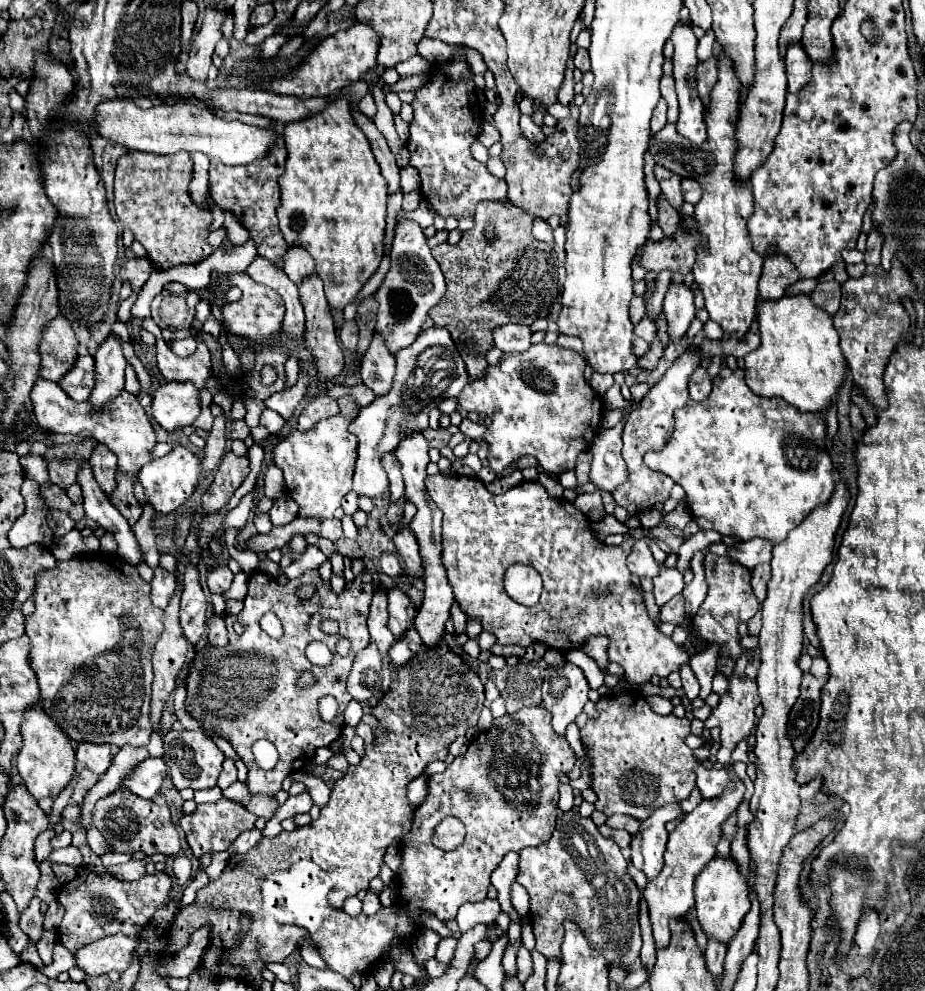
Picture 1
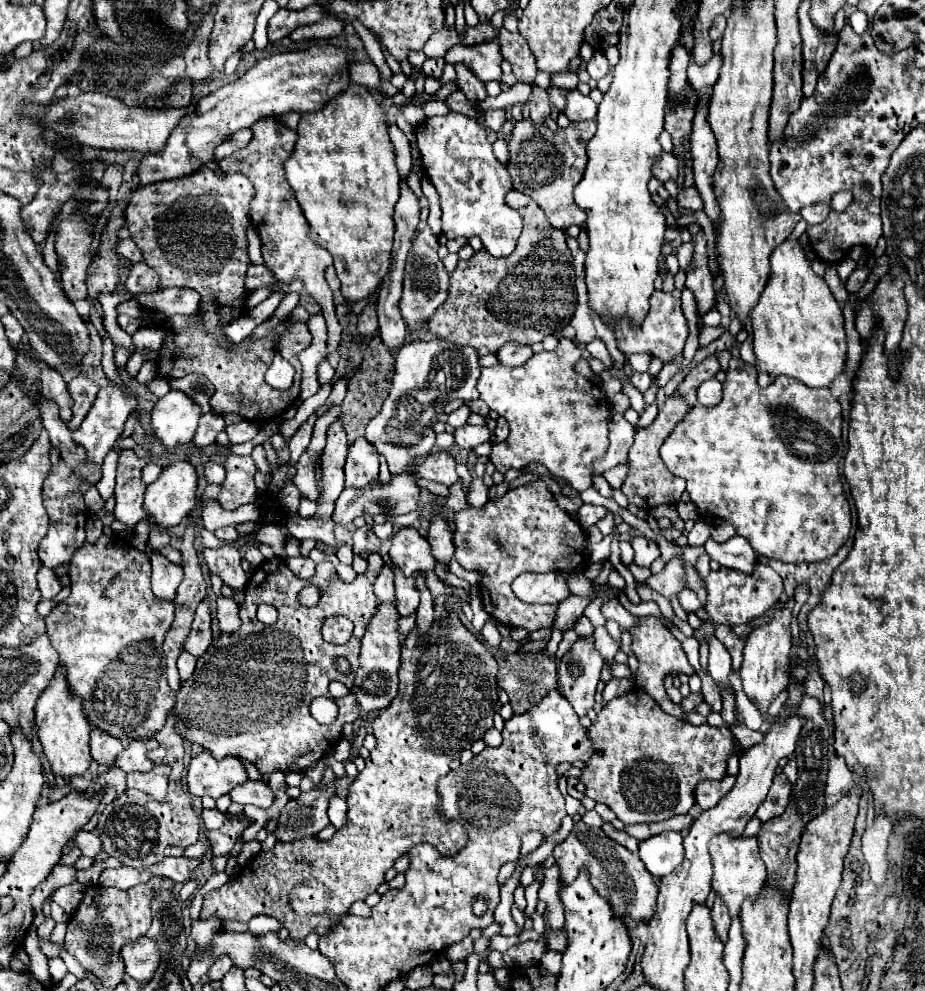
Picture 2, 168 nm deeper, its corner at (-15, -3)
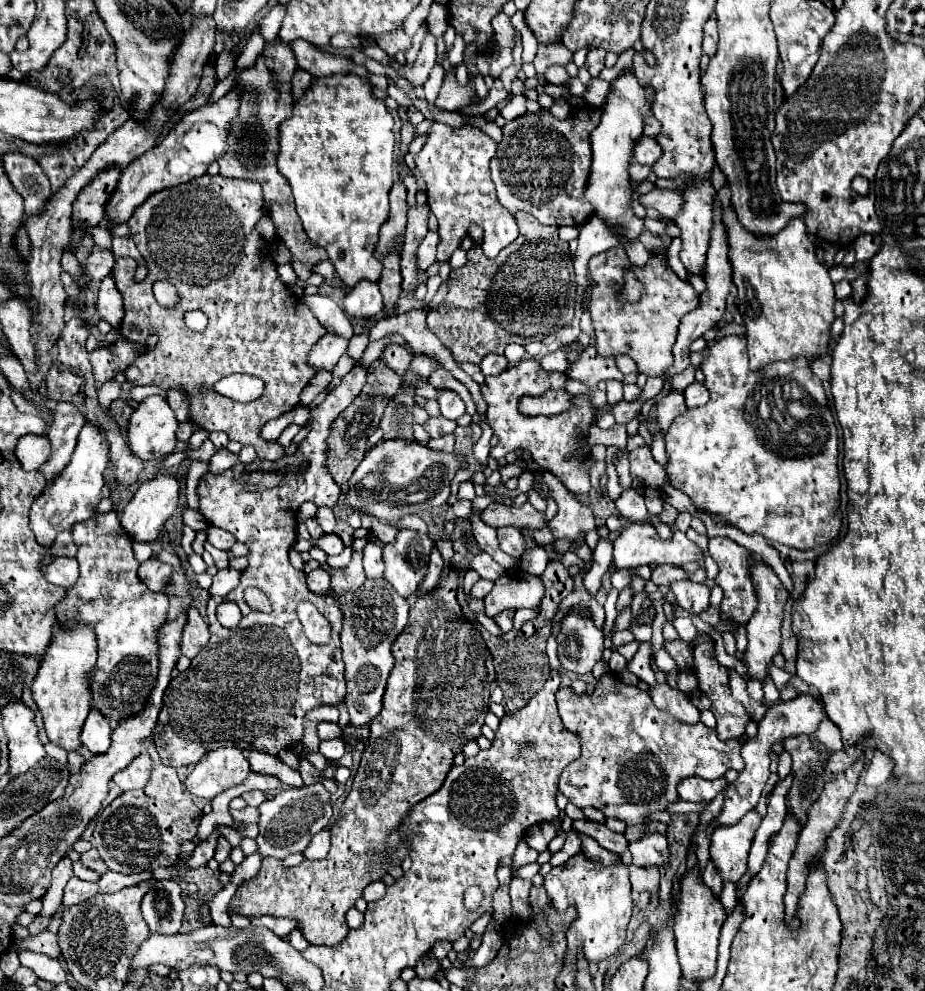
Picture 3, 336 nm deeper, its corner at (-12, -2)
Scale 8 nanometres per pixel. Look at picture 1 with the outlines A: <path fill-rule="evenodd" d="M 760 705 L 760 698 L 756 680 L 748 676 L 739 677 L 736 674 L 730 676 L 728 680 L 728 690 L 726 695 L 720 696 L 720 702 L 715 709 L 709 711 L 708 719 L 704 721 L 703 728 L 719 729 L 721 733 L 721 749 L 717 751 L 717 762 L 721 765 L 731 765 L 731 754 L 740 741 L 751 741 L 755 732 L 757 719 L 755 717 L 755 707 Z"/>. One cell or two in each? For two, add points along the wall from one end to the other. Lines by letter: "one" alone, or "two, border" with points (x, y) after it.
A: one

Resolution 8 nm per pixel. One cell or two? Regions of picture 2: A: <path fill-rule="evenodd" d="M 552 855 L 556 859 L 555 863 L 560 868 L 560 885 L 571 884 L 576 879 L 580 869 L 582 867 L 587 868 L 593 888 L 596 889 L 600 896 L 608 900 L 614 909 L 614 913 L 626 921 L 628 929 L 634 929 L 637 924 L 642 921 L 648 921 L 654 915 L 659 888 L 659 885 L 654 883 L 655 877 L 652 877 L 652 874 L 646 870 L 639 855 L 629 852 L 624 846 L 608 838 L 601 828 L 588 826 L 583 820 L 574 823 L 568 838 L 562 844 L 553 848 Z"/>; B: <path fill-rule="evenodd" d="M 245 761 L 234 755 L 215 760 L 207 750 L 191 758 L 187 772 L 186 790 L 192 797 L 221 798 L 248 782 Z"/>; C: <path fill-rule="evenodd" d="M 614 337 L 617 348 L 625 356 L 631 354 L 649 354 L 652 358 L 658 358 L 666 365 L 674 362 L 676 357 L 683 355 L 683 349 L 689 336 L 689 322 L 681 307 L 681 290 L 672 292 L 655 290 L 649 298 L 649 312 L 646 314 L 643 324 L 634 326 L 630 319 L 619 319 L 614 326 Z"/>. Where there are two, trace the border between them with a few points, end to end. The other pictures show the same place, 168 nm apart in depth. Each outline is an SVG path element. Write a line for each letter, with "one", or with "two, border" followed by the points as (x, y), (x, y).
A: one
B: one
C: one

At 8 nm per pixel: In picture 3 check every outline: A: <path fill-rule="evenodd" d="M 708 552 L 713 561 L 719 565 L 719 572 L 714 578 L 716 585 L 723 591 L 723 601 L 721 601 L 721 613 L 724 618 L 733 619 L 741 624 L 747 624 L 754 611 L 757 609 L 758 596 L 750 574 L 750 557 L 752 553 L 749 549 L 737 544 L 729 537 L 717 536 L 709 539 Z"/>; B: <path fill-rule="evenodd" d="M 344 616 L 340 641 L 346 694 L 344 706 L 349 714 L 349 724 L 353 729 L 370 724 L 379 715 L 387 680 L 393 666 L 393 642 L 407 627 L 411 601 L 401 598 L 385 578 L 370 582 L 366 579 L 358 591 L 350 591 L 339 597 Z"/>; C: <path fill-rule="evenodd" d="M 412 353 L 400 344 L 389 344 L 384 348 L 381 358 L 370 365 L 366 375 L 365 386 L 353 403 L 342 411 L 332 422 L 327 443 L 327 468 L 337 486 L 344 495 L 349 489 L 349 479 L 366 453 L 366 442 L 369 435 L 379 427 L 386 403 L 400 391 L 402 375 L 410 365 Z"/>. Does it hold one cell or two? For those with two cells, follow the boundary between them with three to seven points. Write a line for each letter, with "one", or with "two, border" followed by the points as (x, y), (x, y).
A: one
B: one
C: two, border (382, 357), (391, 367), (401, 376)

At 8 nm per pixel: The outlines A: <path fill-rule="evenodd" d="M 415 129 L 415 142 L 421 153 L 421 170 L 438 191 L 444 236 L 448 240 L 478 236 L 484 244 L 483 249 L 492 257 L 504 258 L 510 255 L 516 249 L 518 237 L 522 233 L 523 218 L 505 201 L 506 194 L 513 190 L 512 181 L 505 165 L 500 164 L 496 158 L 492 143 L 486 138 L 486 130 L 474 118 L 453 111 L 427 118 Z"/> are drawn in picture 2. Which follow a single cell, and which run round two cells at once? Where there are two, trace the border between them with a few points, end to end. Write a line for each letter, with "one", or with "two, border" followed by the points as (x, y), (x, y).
A: one

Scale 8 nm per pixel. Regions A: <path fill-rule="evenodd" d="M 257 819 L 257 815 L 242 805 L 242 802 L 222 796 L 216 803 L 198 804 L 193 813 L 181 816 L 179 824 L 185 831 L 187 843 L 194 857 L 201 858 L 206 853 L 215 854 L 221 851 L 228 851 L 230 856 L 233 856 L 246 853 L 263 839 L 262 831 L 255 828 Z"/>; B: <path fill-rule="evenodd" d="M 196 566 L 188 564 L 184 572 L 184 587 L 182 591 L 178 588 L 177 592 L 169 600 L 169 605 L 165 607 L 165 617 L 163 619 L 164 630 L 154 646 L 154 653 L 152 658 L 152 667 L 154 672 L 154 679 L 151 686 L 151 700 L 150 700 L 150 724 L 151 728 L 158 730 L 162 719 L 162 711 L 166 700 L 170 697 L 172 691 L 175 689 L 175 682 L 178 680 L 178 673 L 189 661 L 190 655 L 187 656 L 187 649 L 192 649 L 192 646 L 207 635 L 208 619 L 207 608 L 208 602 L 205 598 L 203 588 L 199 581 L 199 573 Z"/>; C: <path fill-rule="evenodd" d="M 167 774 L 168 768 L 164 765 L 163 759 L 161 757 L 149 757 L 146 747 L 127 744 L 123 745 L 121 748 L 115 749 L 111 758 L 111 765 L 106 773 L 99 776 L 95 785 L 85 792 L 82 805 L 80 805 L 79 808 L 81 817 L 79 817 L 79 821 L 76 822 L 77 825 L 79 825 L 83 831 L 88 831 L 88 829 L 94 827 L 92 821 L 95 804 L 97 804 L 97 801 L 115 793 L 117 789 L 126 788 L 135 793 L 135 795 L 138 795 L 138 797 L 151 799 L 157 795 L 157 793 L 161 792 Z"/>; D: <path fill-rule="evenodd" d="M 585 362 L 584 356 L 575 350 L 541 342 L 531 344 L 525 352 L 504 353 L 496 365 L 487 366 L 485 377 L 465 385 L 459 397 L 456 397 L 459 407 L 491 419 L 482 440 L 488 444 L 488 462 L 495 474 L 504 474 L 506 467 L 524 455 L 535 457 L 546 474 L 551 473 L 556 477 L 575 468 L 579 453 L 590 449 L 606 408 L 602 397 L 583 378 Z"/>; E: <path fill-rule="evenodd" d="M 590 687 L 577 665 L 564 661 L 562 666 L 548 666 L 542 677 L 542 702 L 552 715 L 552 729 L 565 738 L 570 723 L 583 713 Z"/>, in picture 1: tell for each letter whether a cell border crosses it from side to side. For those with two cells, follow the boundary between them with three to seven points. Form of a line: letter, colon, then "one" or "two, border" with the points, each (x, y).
A: two, border (255, 829), (245, 830), (228, 847), (228, 850)
B: two, border (182, 591), (179, 600), (179, 624), (183, 636), (192, 645)
C: two, border (148, 757), (123, 782), (125, 787)
D: one
E: one

